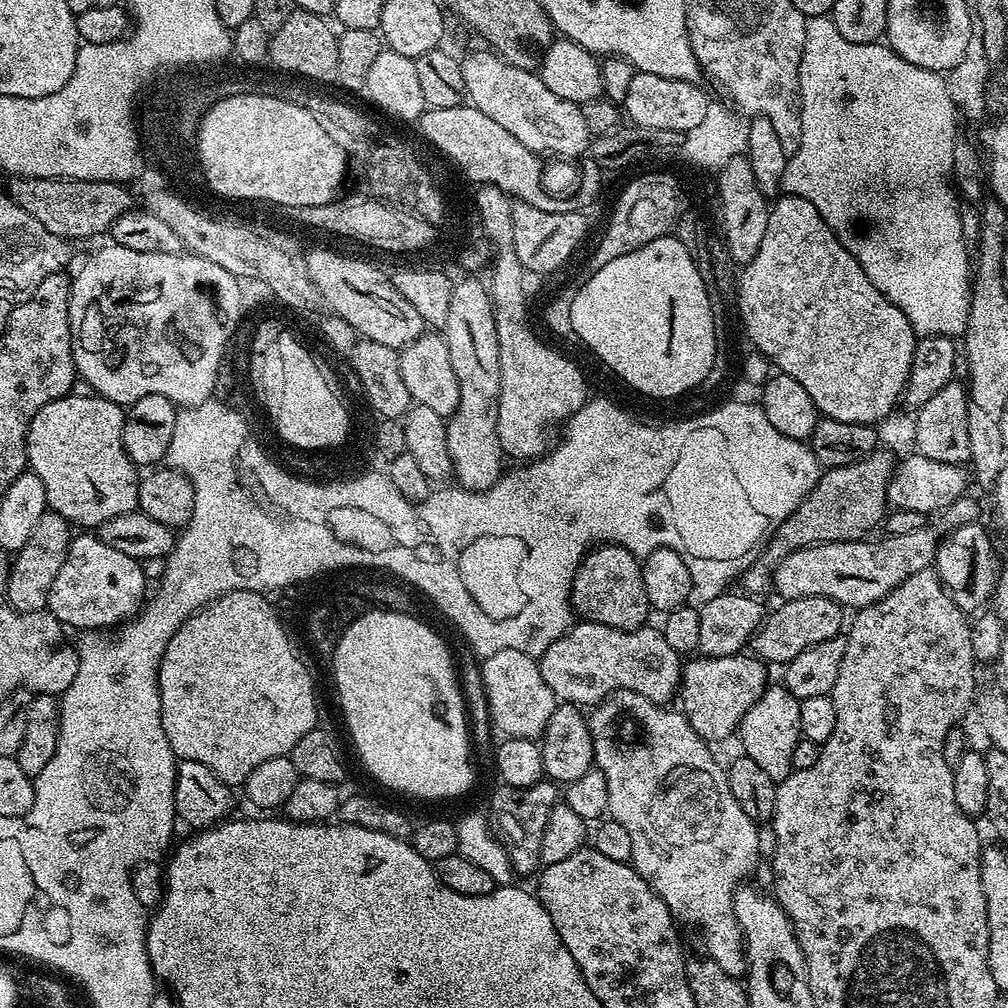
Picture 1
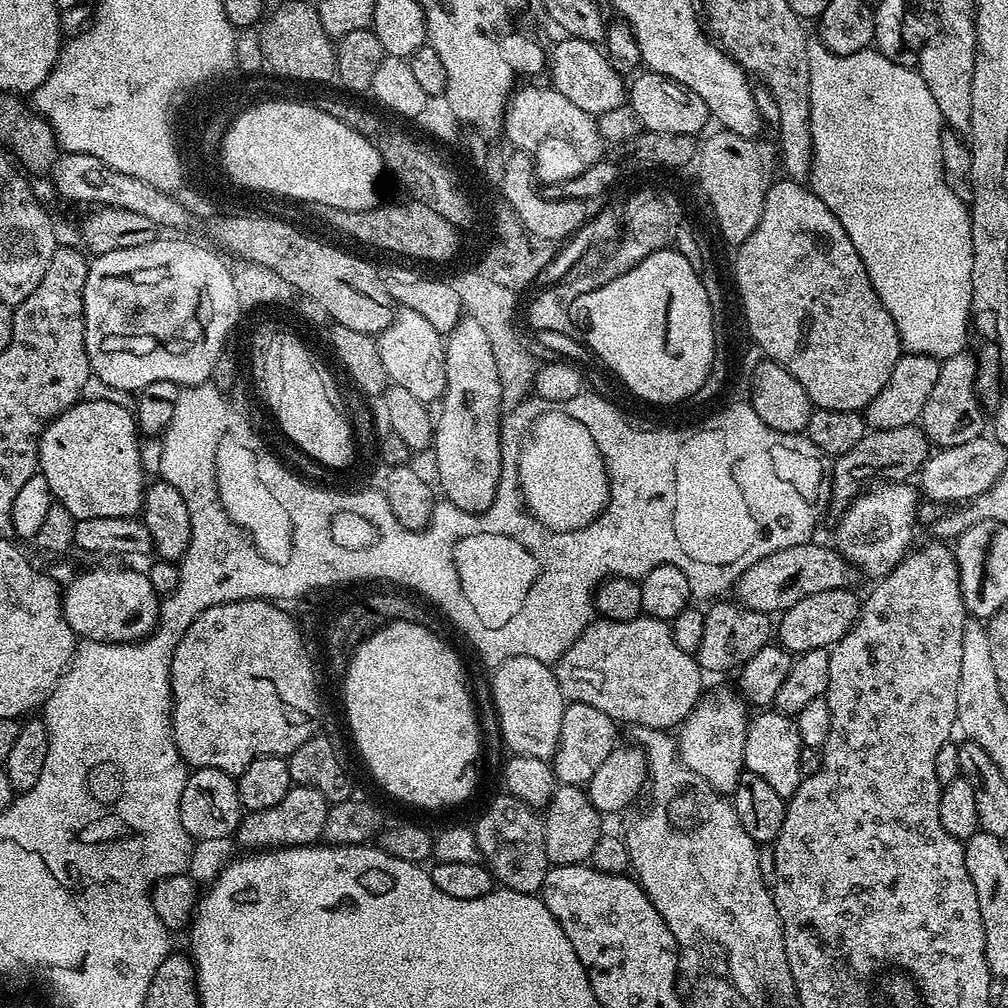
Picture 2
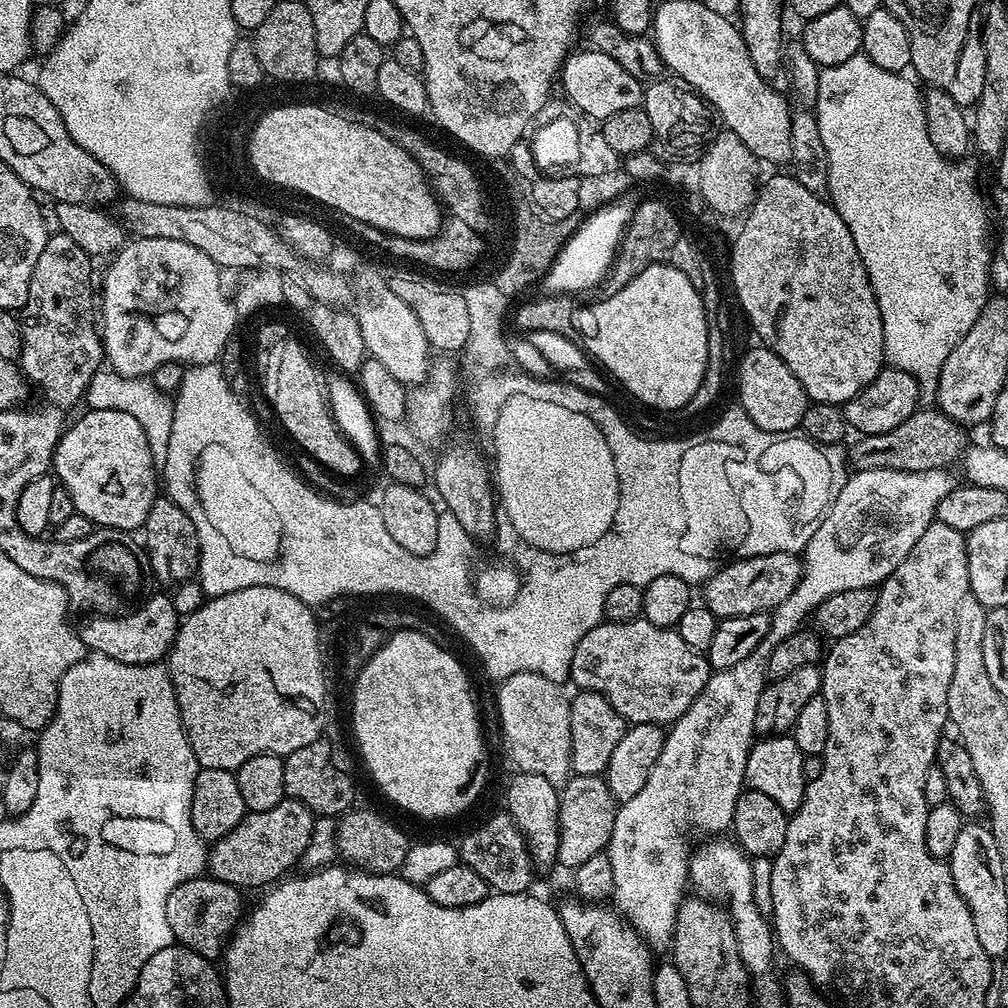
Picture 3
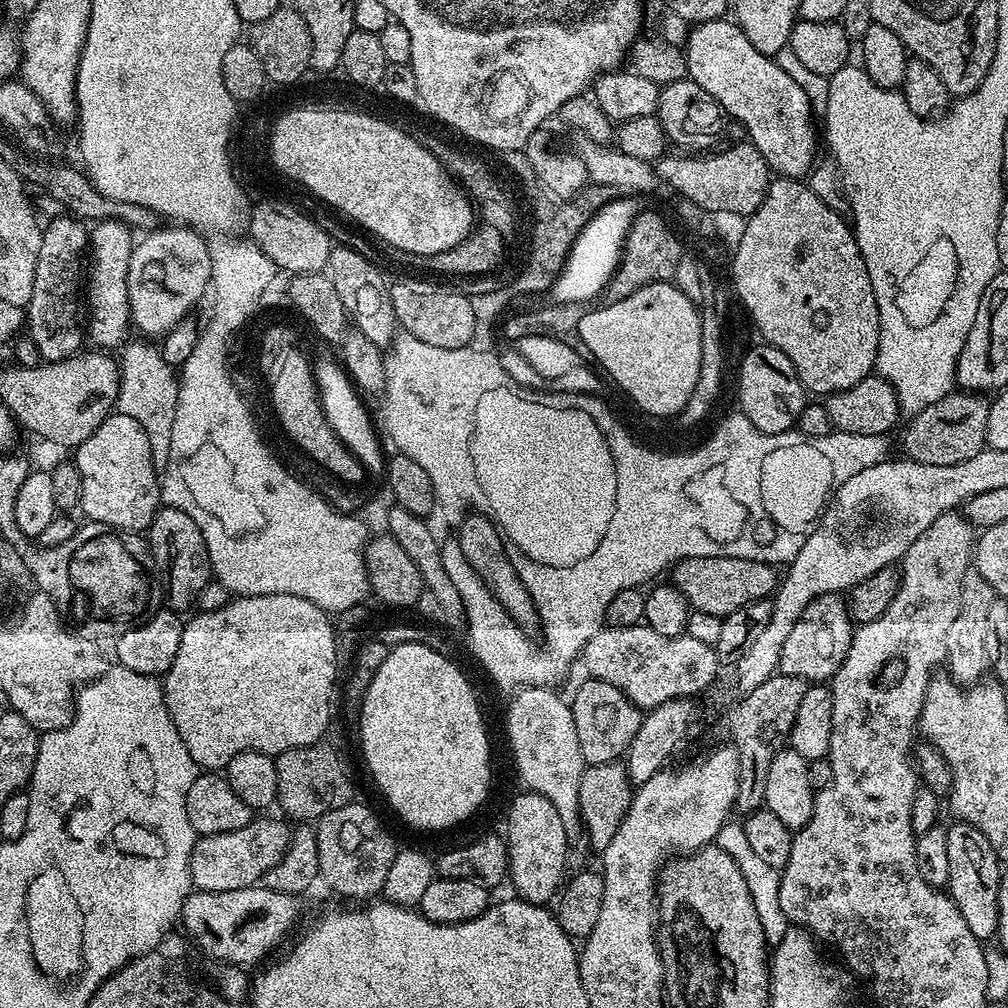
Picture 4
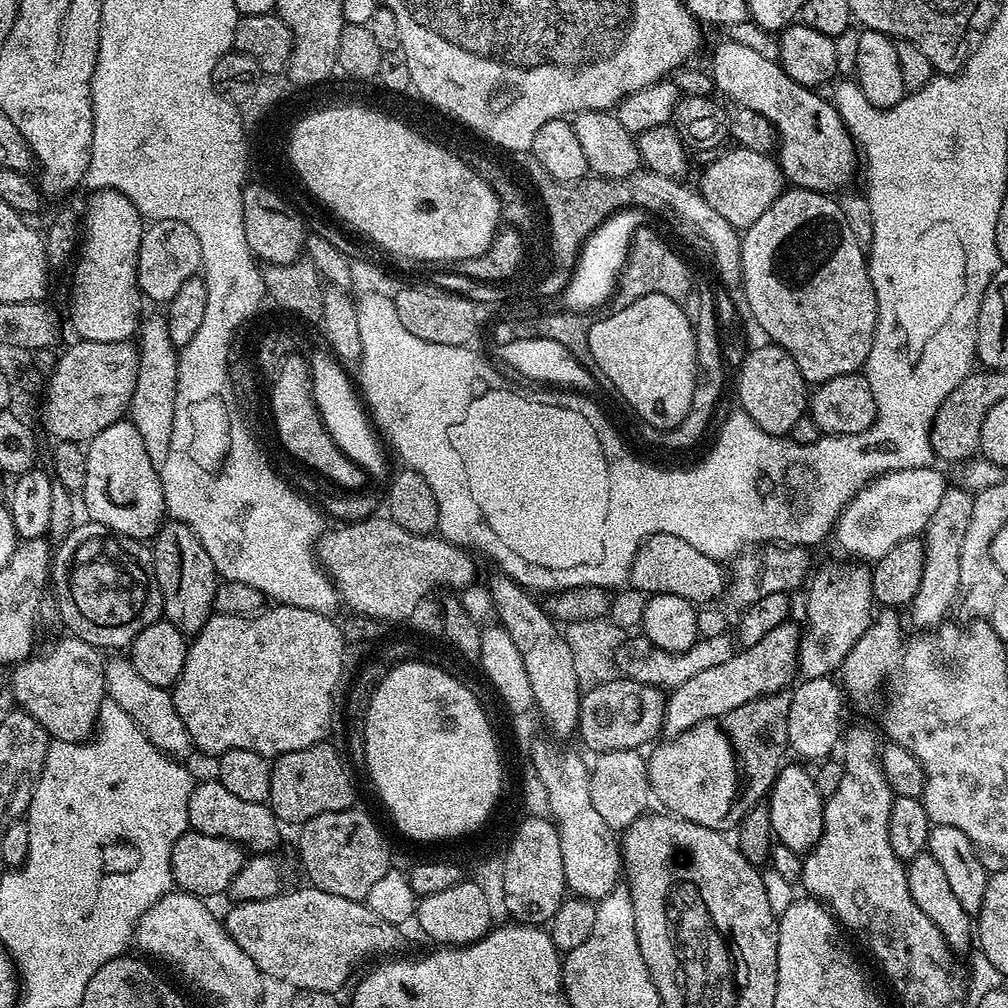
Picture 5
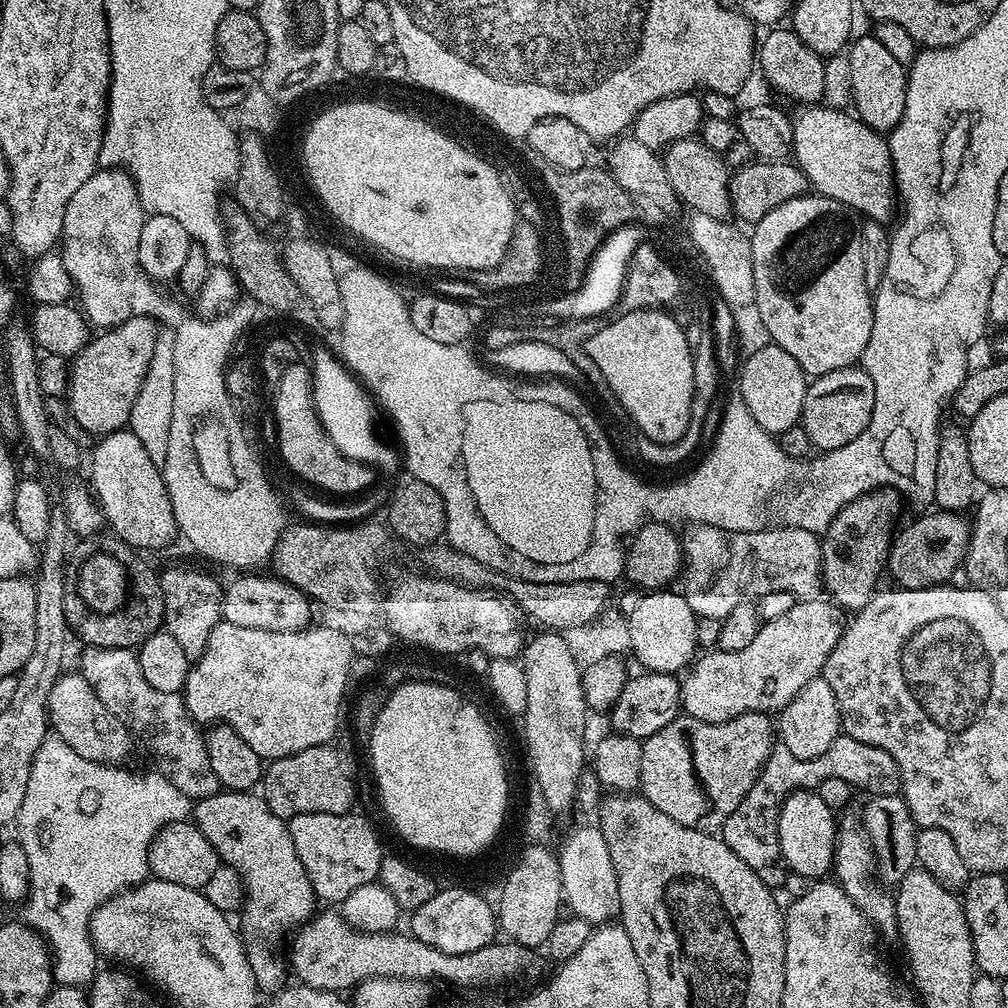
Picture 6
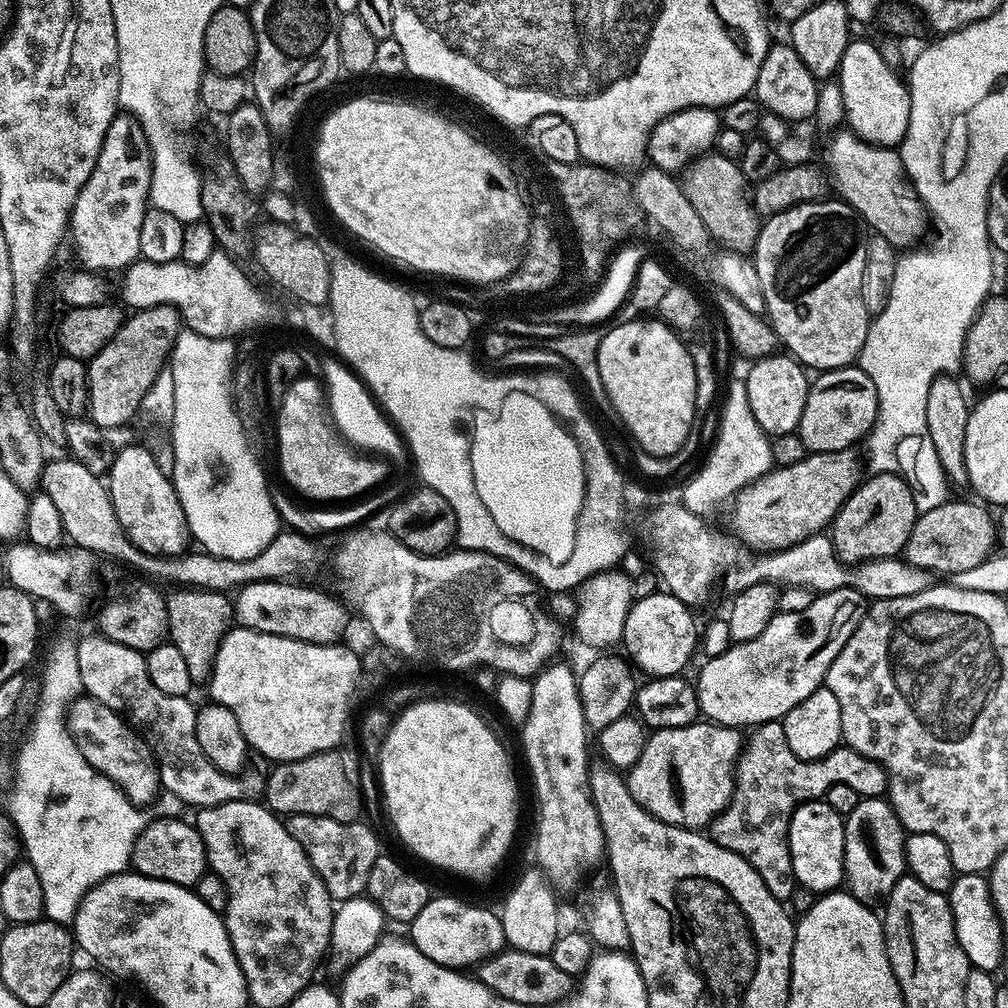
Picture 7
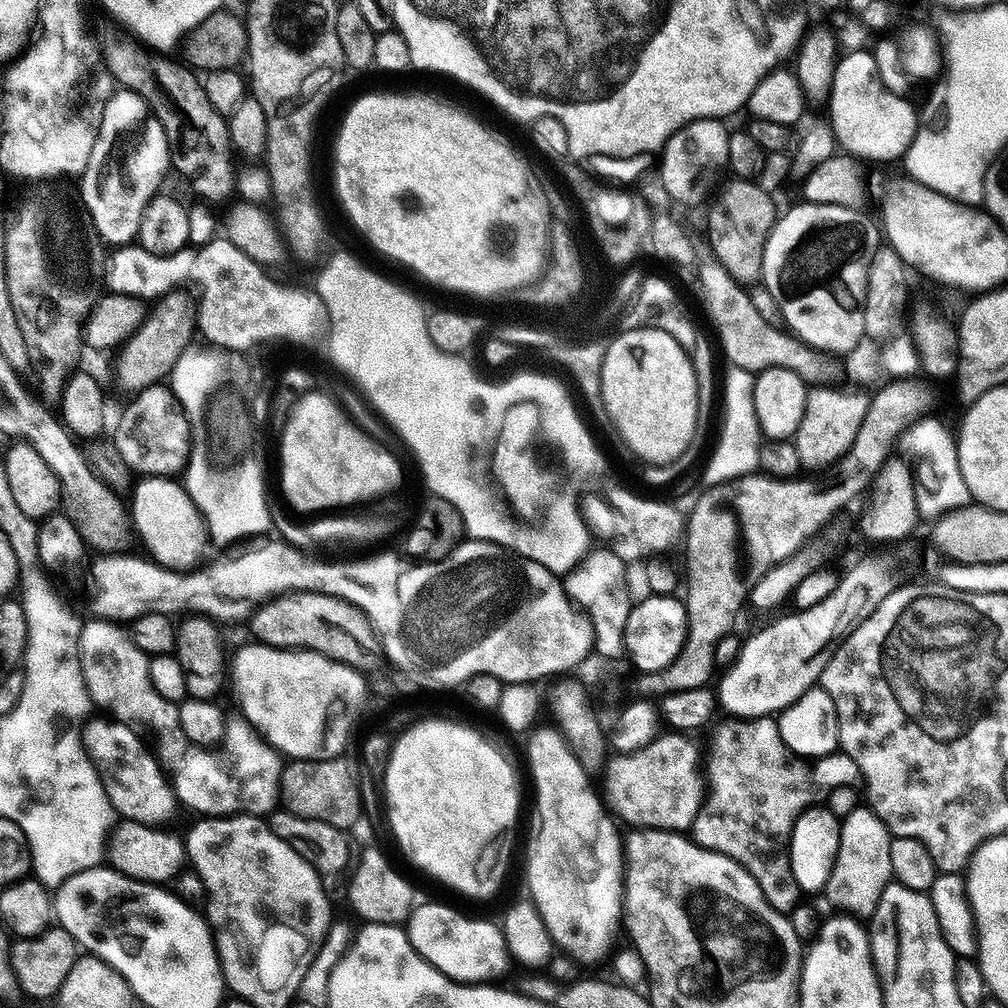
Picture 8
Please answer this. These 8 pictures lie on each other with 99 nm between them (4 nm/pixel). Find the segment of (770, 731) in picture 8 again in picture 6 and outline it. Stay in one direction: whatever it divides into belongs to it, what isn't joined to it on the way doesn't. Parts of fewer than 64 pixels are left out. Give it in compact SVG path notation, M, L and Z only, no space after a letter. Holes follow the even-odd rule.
M841 735L830 742L830 747L818 758L803 760L794 758L786 746L776 742L772 752L766 758L754 786L742 798L738 810L726 818L726 822L718 829L718 835L746 866L750 866L762 878L767 888L779 889L786 875L785 865L780 858L778 842L778 818L786 798L791 792L816 790L826 778L846 778L853 790L865 788L869 797L894 796L900 792L900 771L898 762L886 750L878 750L878 746L870 746L866 742L858 742L858 738Z

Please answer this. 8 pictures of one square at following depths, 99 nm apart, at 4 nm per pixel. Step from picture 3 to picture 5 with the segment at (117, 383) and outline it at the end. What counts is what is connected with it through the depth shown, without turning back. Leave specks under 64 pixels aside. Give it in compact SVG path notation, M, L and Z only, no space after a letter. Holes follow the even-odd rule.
M148 313L141 319L136 335L139 354L138 378L131 396L128 416L145 443L150 466L159 471L166 464L173 433L174 402L177 396L177 362L179 353L170 340L170 330L163 313Z

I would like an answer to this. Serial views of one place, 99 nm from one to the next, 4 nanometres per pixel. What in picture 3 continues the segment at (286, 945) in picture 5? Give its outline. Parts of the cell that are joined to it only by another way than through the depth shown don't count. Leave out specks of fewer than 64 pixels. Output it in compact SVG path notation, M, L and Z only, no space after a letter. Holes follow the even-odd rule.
M208 874L195 876L193 880L182 882L182 886L174 886L170 898L166 898L166 922L170 922L173 937L190 950L205 956L207 960L215 961L223 953L226 941L245 915L246 907L244 908L244 900L240 896L243 896L241 889L221 880L214 880Z

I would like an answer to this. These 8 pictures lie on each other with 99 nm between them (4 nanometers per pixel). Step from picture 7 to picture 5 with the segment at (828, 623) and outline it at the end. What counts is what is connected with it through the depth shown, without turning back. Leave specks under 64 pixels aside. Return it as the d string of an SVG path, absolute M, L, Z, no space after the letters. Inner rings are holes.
M786 622L775 630L770 630L762 642L754 642L754 646L733 651L726 662L710 666L710 670L702 670L702 674L671 689L664 705L663 731L668 732L669 737L674 737L690 730L690 726L698 722L721 716L730 710L738 710L738 706L757 700L759 696L785 691L793 683L792 675L795 677L798 672L796 651L800 649L801 635L801 629L797 625L795 628L792 622Z

